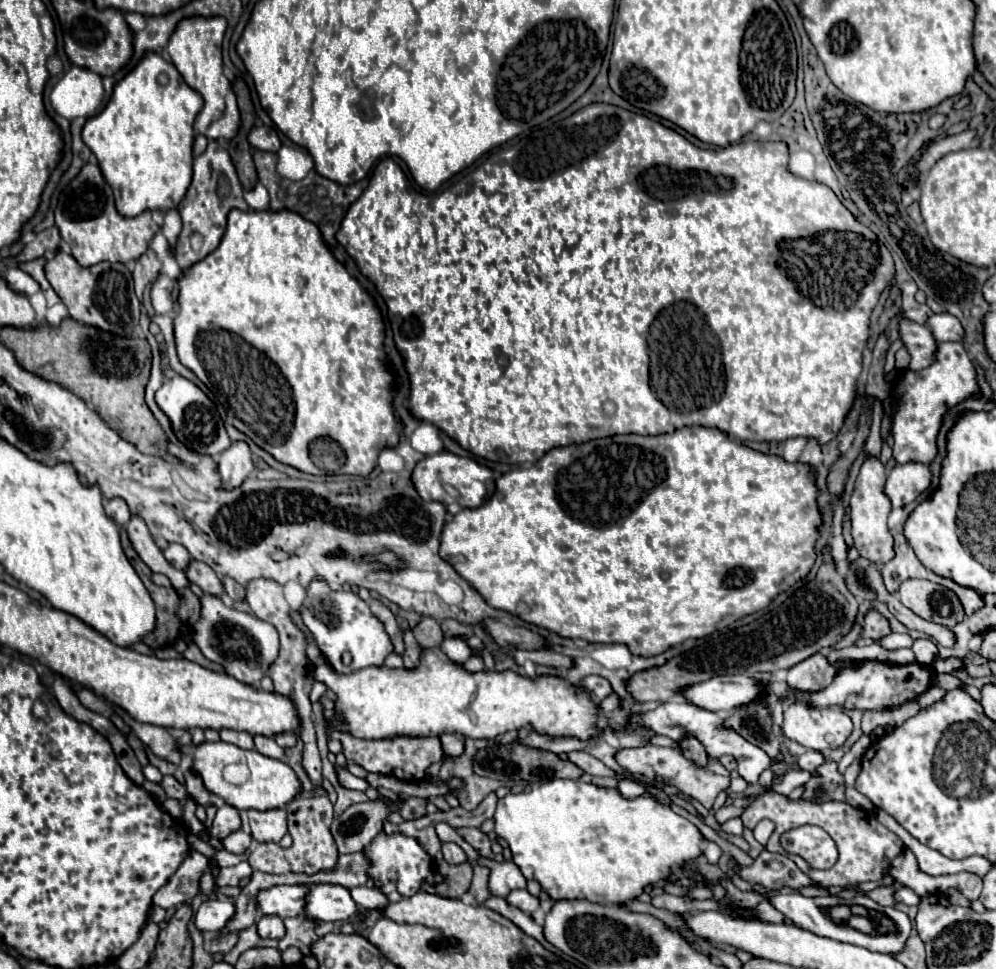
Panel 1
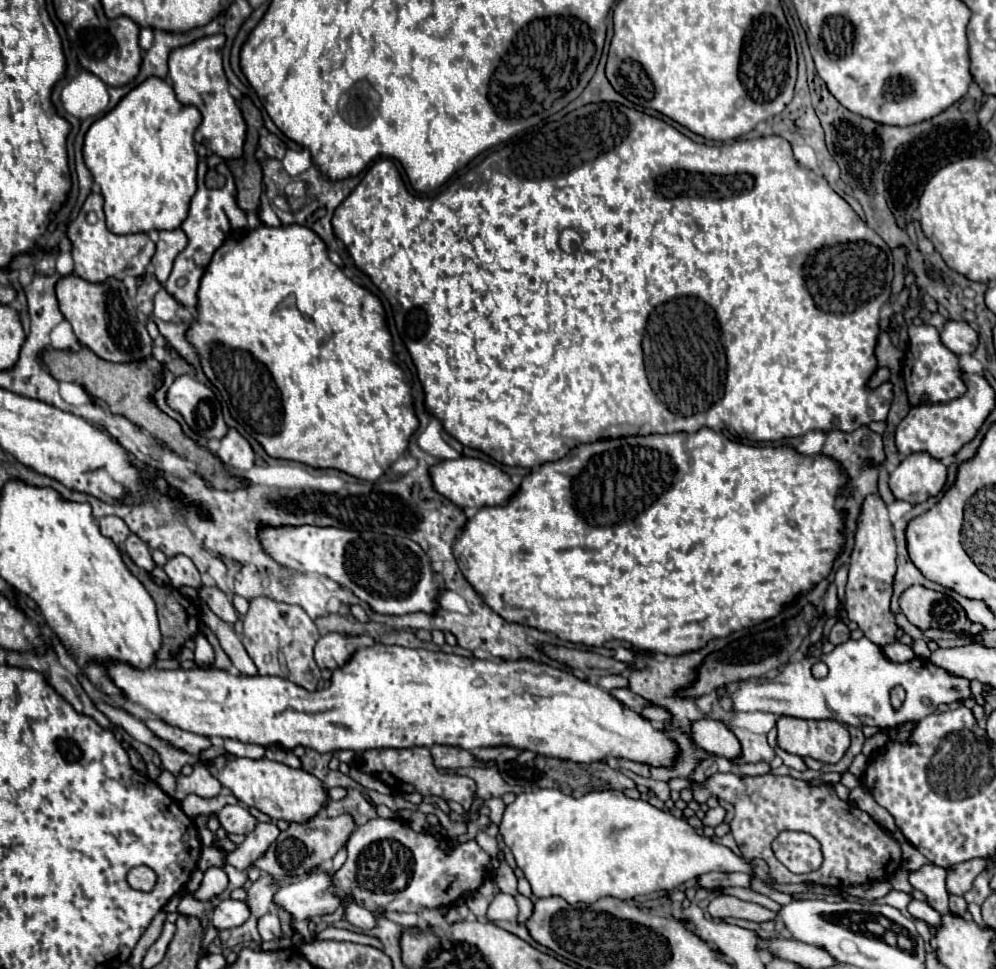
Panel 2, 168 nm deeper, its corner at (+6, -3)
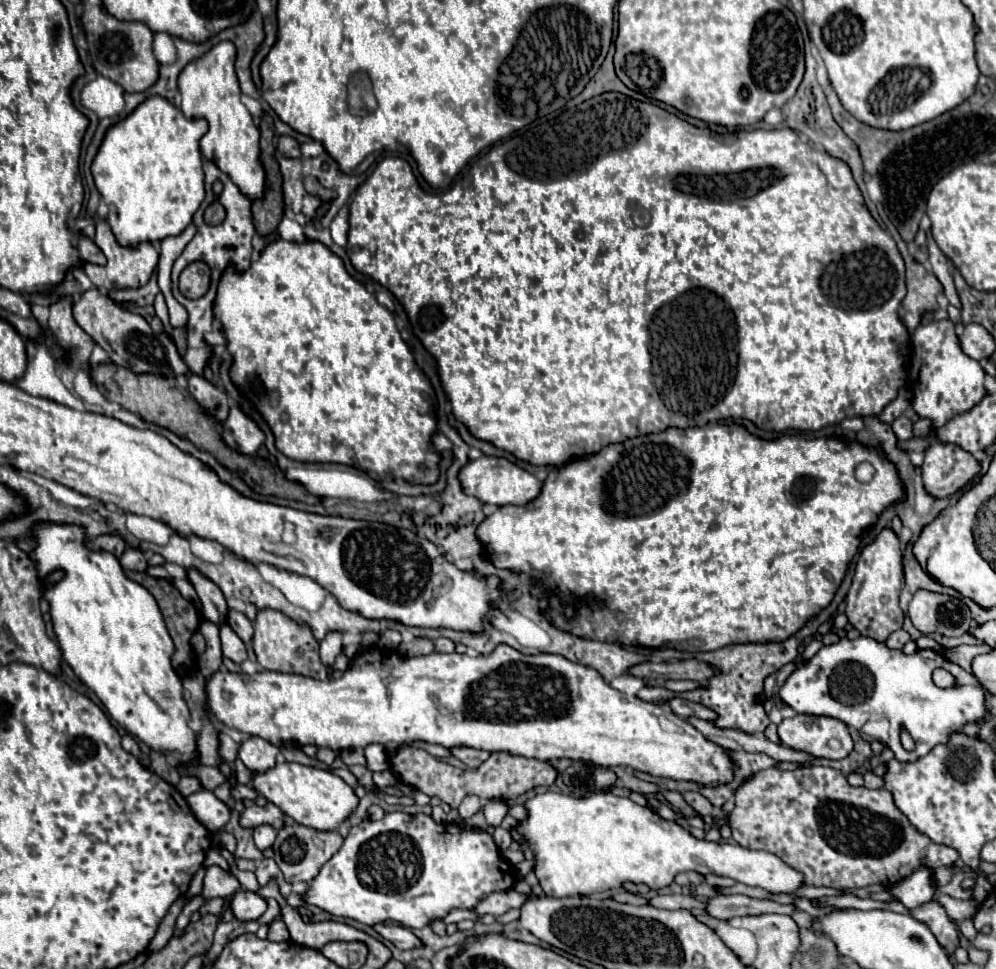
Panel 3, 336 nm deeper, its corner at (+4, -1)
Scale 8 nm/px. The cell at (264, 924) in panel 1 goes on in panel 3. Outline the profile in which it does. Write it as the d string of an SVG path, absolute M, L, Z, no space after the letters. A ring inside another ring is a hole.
M274 920L270 924L270 930L268 930L268 940L272 942L284 942L284 940L290 940L290 934L288 934L288 928L282 920Z

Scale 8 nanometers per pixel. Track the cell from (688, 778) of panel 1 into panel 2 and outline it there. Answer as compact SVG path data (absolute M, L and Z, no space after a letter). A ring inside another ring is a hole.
M712 774L704 782L694 782L692 778L672 778L668 780L670 790L692 790L694 800L698 804L708 802L710 796L724 798L726 802L734 804L736 816L730 822L730 830L734 834L736 844L740 846L740 852L746 860L762 858L766 860L770 874L780 884L790 882L810 882L830 888L850 888L856 884L866 884L874 880L886 880L890 878L898 866L900 866L900 844L886 834L878 826L878 822L862 812L860 808L852 808L848 802L842 802L834 788L824 784L818 788L808 786L802 780L794 780L790 776L736 776L736 774ZM784 830L796 830L796 832L808 832L820 840L824 850L824 864L820 870L810 874L792 874L782 862L776 860L772 854L772 840L784 832Z

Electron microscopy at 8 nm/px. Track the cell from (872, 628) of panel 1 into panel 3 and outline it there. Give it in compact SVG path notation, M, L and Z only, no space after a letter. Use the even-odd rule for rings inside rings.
M886 528L882 534L862 550L856 564L856 574L846 598L848 622L860 632L860 636L874 638L876 642L886 642L886 638L902 628L904 612L900 608L900 588L902 588L902 550L896 534Z

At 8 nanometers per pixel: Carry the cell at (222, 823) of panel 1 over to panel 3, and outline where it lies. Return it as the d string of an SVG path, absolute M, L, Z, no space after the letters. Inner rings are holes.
M266 802L262 806L254 804L254 806L250 806L242 812L240 824L246 826L246 828L256 828L260 824L270 824L276 830L280 830L286 824L286 814L278 806L274 806L272 802Z

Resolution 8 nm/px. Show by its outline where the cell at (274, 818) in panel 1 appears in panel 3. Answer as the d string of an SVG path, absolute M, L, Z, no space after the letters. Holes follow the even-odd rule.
M262 824L260 828L254 828L254 842L256 842L256 846L260 850L266 850L266 848L270 848L274 844L276 834L278 834L276 828L272 828L268 824Z

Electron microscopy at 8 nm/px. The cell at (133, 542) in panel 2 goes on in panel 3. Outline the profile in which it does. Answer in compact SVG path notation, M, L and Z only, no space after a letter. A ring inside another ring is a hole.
M128 548L122 554L120 564L122 564L124 570L136 570L136 572L144 572L148 568L148 562L146 562L144 554L140 550L132 550L132 548Z

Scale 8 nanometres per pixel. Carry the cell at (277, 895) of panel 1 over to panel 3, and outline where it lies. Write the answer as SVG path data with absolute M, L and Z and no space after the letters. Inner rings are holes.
M388 812L382 820L364 820L350 830L342 848L322 866L320 874L310 882L306 902L334 914L358 920L362 924L402 924L406 928L424 928L432 920L442 920L452 908L472 910L492 892L506 892L516 884L516 868L502 858L500 848L492 836L484 830L472 830L458 824L438 824L428 814Z

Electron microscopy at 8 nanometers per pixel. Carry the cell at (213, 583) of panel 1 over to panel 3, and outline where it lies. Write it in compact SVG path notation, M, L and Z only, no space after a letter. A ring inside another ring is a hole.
M230 610L228 612L228 626L242 638L242 642L250 642L252 640L252 632L254 632L254 628L252 628L252 622L244 616L244 614L240 614L240 612L236 612L236 610Z

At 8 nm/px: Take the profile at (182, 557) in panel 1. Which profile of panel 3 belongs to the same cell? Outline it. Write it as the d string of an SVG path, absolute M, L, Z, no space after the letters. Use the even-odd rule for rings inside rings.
M188 570L188 578L192 582L192 586L196 588L198 596L200 596L200 602L202 602L202 614L206 620L214 622L216 626L222 626L226 624L226 614L228 614L228 604L226 604L226 598L224 594L220 592L220 588L204 578L198 570Z

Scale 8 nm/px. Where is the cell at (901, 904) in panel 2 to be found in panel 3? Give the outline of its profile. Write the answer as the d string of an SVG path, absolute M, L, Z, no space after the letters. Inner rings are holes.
M918 868L910 878L902 880L900 884L892 886L892 894L906 906L916 908L928 902L934 896L936 884L932 880L932 872L928 868Z

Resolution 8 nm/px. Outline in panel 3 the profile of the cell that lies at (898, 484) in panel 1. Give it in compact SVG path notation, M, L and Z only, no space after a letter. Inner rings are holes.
M934 442L926 450L922 464L922 482L926 492L946 498L966 488L980 474L980 462L956 444Z

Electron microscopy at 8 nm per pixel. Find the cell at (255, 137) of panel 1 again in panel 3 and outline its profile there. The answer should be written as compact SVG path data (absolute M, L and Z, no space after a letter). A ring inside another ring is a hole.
M282 136L282 138L278 140L278 150L280 150L286 158L298 158L298 156L300 156L300 144L298 144L294 138L290 138L290 136Z

